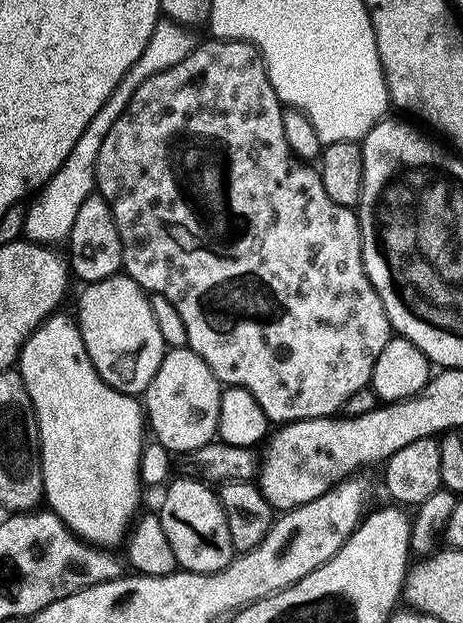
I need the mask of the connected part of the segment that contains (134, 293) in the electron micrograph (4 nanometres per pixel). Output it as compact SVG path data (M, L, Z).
M124 272L87 282L81 289L76 321L96 372L112 388L125 394L141 395L148 388L152 376L156 376L168 349L146 291Z

